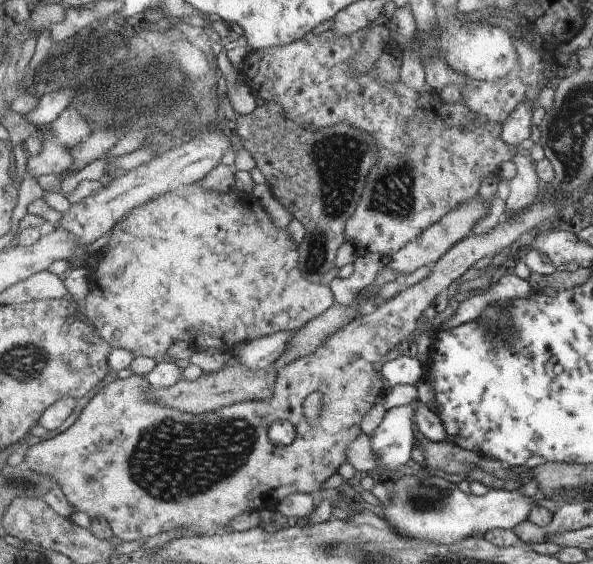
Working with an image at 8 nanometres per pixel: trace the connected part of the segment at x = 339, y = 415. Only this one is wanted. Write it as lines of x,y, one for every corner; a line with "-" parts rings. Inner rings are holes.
539,194
536,203
524,213
509,219
501,216
498,225
489,233
480,236
471,234
457,243
429,268
427,277
339,329
314,353
279,369
272,399
243,401
194,415
147,400
145,389
151,384
146,375
133,373
126,379
112,378
66,431
24,450
23,465
51,479
54,486
63,490
63,496
75,510
89,517
103,517
109,522
113,534
127,542
157,536
173,528
185,528
180,537
205,533
215,535
241,512
278,508
282,499
295,493
315,495
321,492
333,474
341,474
341,466
349,460
347,448
351,440
355,442
363,434
363,418
368,410
371,412
386,386
382,370
388,363
385,359
387,352
416,336
423,315
432,310
436,296
445,293
457,278
461,280
477,260
513,247
522,238
521,234
535,228
545,218
553,220
565,206
567,203
557,198
543,203
-
317,391
324,394
326,401
323,418
312,425
304,412
304,404
307,397
-
283,419
293,422
298,430
297,438
284,447
273,444
268,435
270,426
276,420

